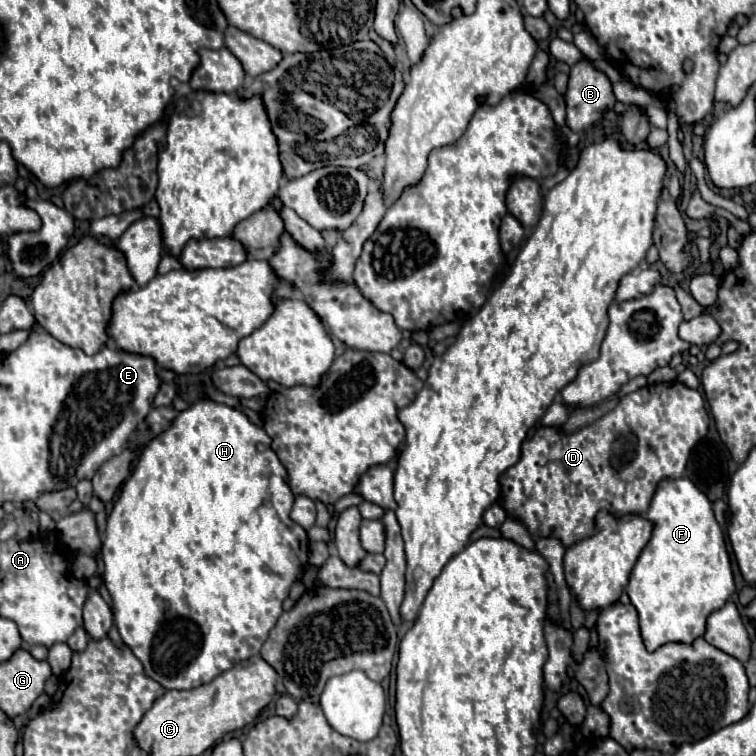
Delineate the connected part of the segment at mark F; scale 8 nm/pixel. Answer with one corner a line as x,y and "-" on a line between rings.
691,480
661,482
647,518
655,522
655,530
631,570
627,594
637,608
643,642
649,652
655,652
669,642
691,644
701,638
709,614
727,604
735,582
725,536
713,516
711,502

